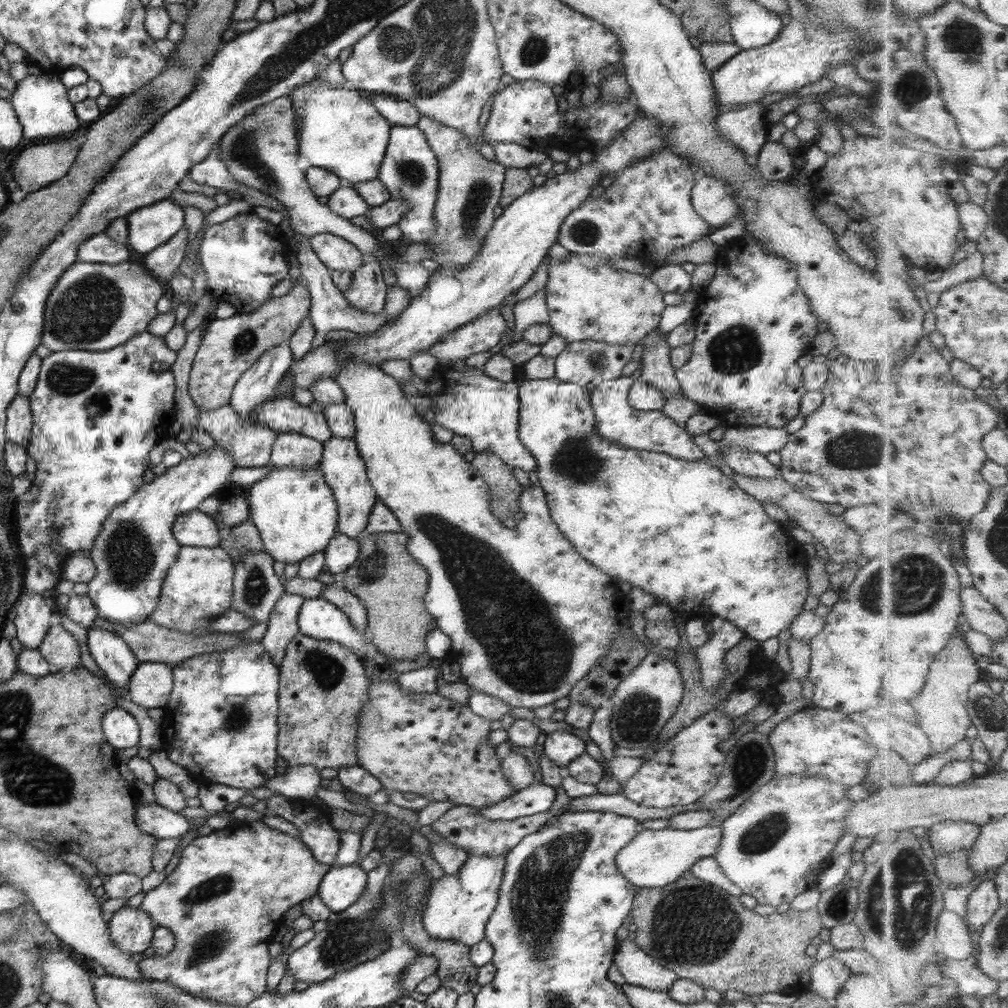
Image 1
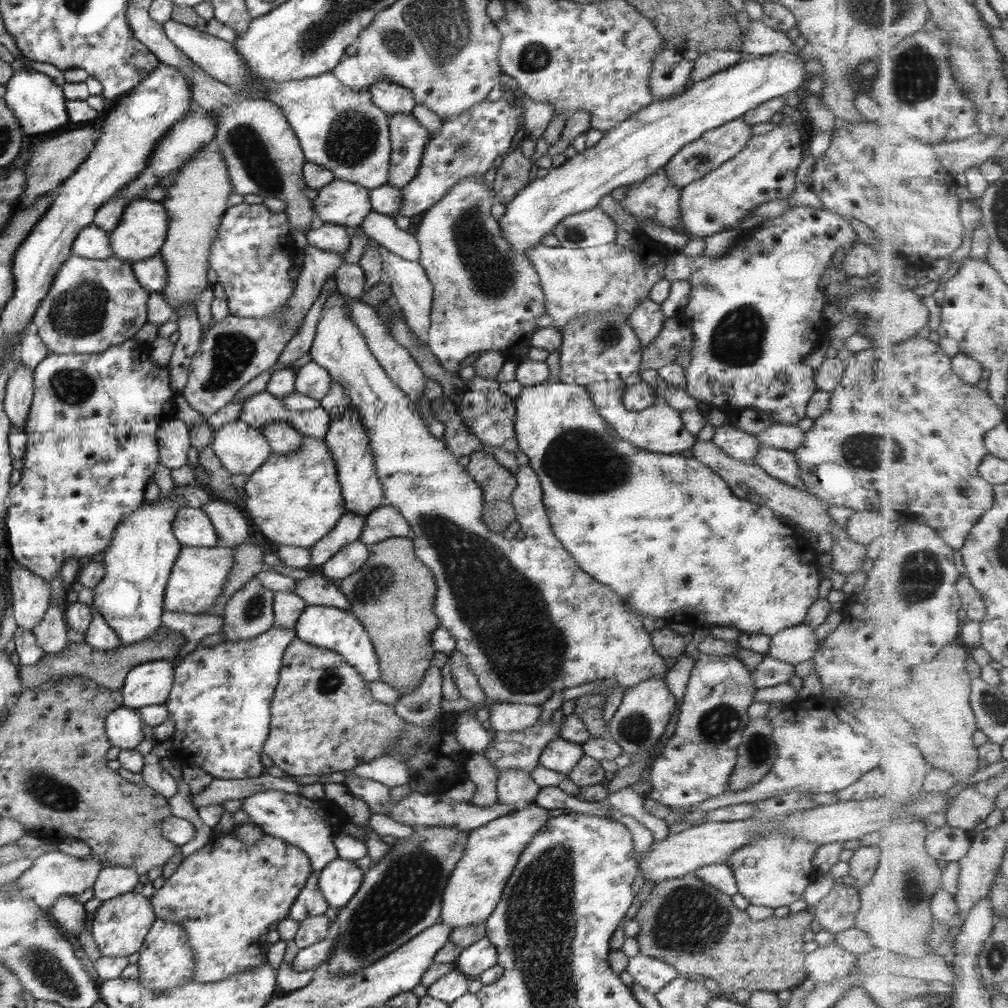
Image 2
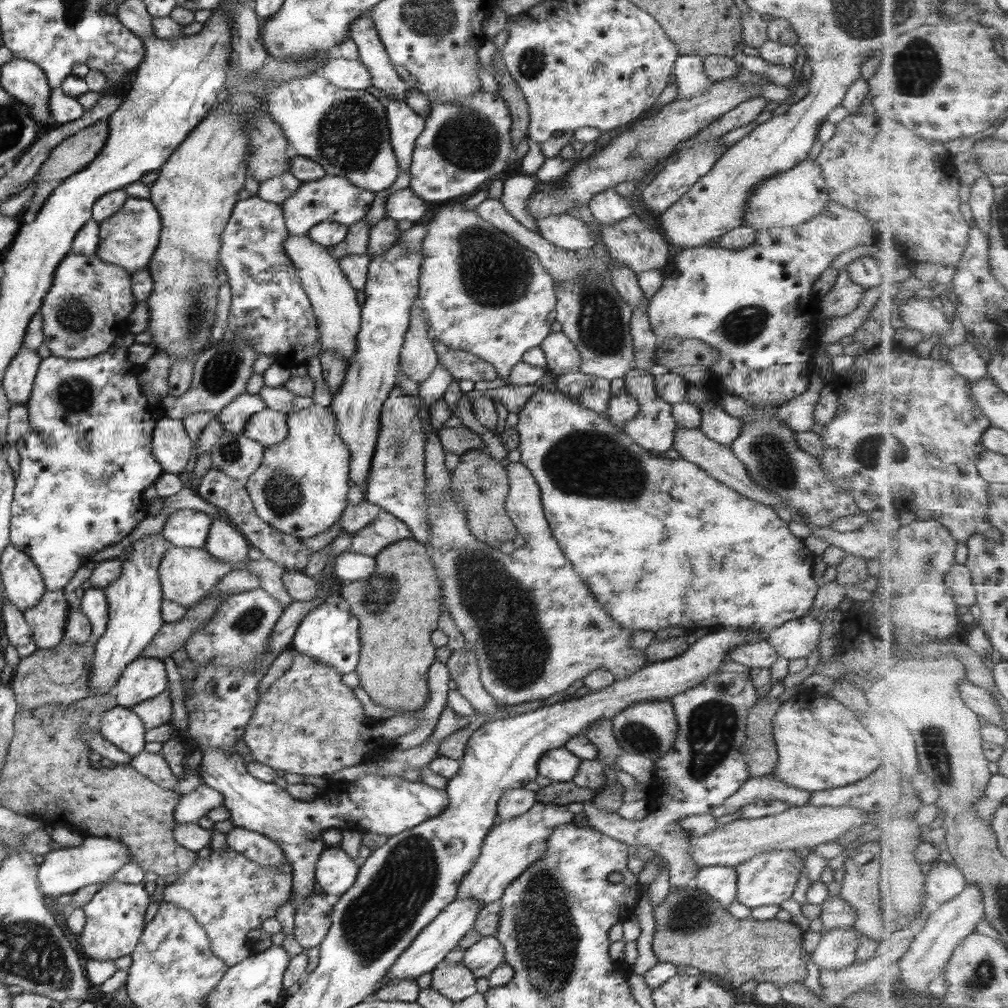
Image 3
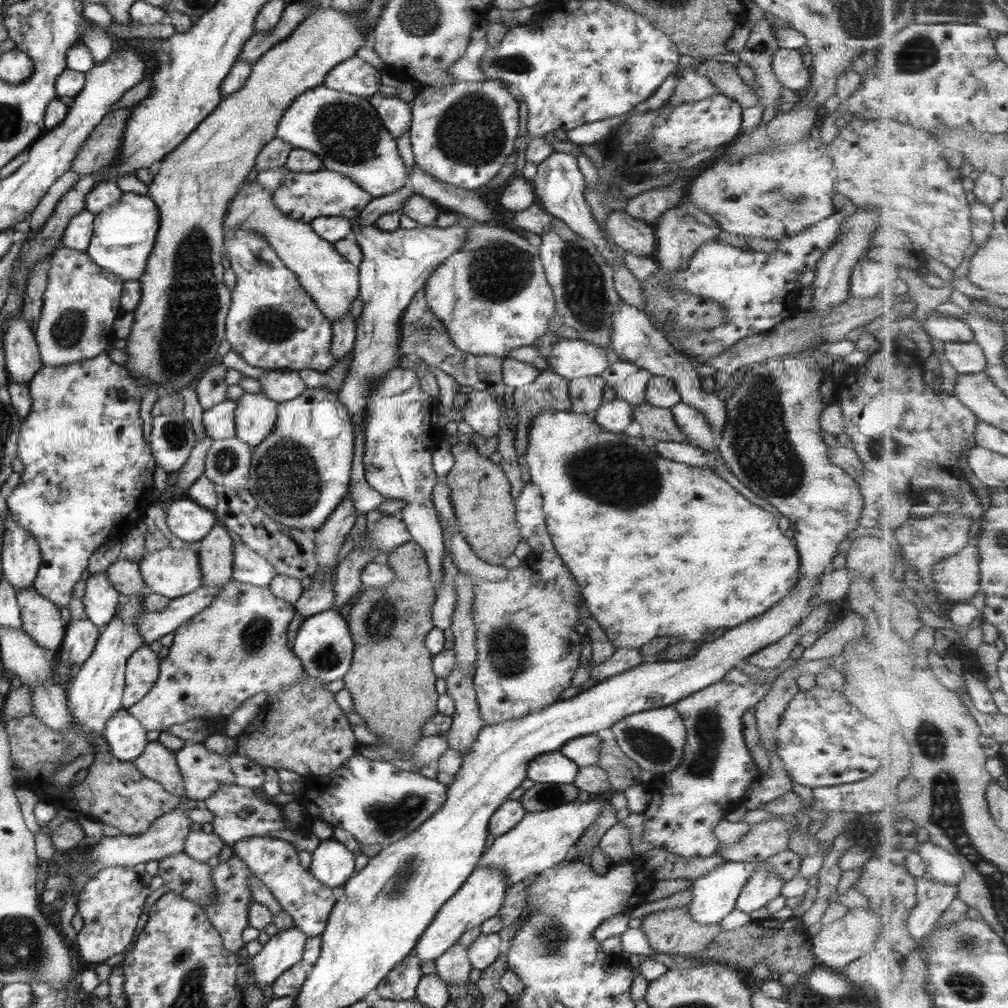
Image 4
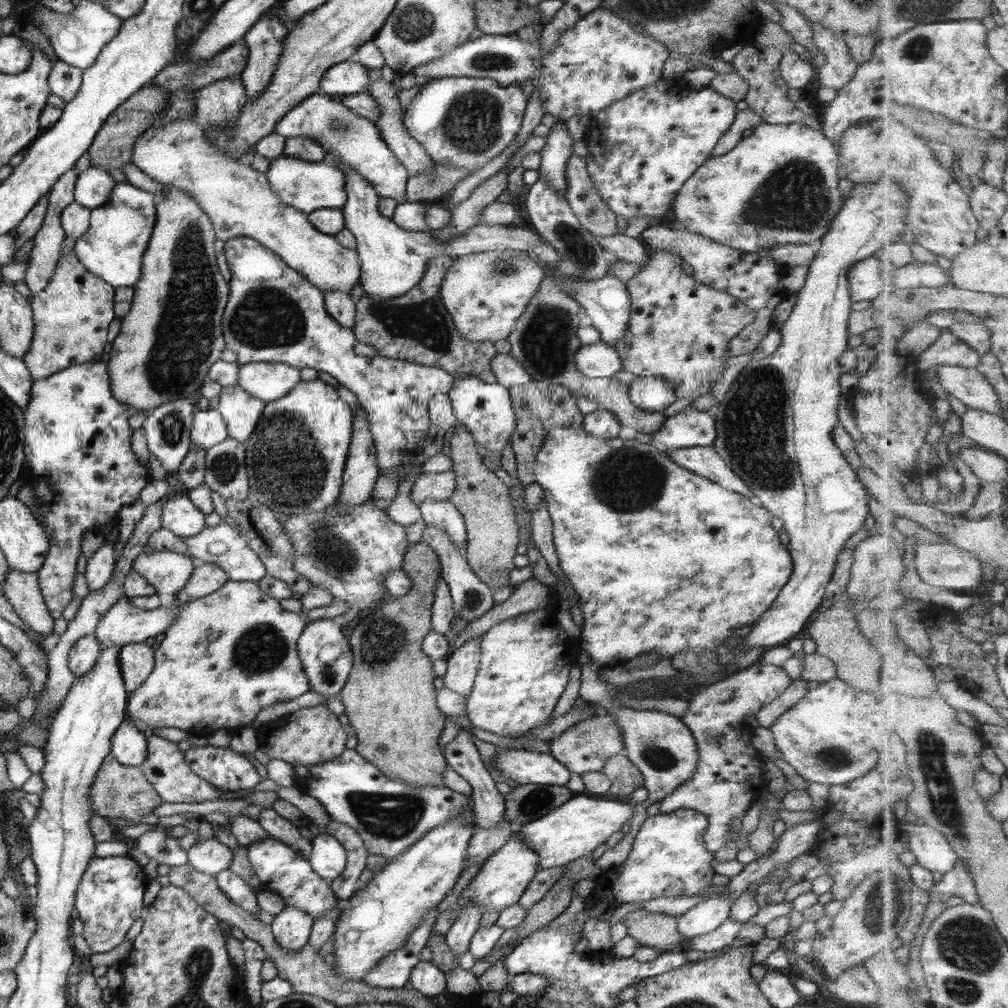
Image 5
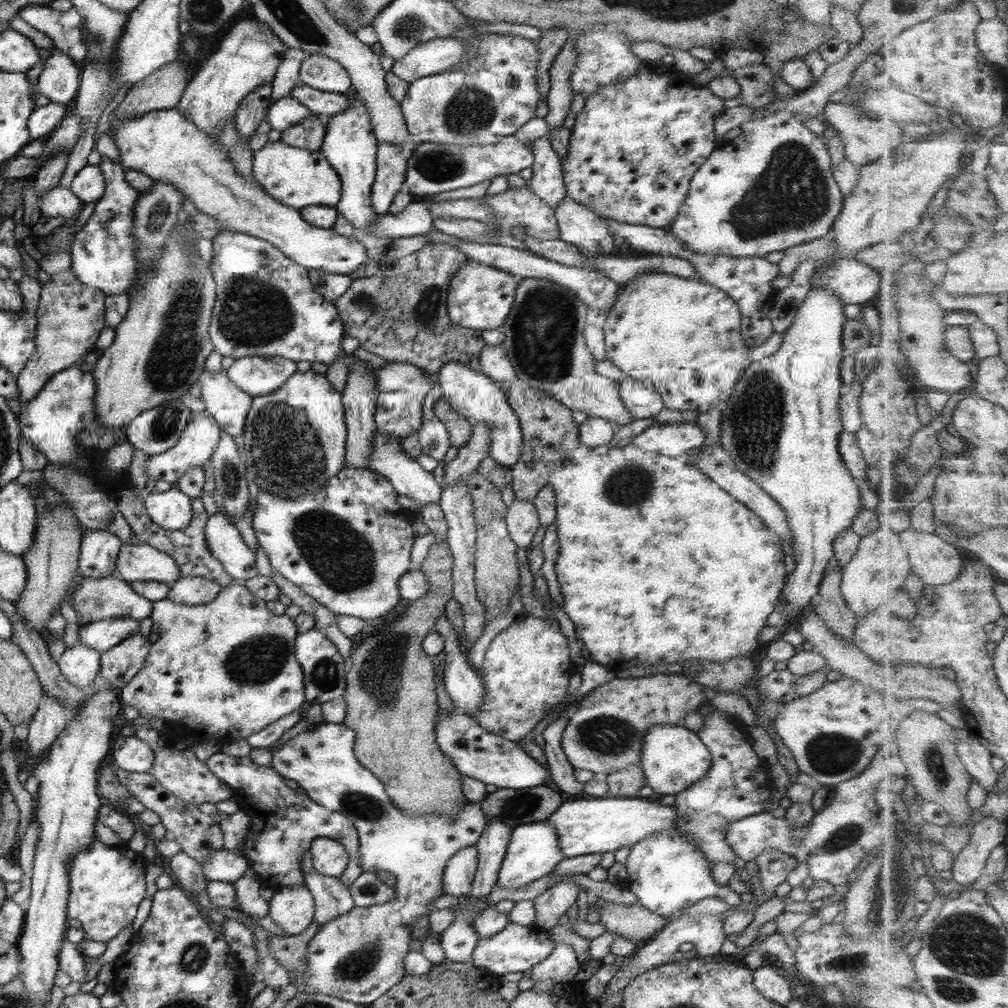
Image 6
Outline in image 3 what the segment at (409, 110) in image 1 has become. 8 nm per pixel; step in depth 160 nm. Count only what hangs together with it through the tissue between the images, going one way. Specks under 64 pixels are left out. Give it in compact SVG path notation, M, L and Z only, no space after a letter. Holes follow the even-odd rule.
M370 13L360 14L352 23L349 23L348 33L349 38L357 45L358 59L370 72L372 86L381 90L383 94L381 99L403 101L407 88L389 62L382 42L374 29Z

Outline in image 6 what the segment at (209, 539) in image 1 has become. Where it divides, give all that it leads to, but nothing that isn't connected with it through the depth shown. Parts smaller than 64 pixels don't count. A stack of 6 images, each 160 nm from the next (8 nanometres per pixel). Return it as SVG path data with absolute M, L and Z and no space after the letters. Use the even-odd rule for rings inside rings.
M179 489L153 490L144 496L146 516L163 530L183 530L192 519L190 498Z

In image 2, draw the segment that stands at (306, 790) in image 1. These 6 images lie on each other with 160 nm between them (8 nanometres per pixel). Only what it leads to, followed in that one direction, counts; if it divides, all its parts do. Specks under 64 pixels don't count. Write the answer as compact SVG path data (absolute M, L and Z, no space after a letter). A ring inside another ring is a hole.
M267 773L249 779L212 778L211 783L204 786L199 794L191 795L195 809L211 805L222 805L226 800L243 800L251 794L265 792L267 789L279 790L285 794L300 795L300 787L291 776L273 778Z

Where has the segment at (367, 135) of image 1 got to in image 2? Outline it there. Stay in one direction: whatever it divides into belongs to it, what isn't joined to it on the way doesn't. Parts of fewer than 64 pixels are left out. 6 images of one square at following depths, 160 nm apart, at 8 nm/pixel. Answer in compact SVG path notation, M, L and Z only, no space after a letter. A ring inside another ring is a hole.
M332 71L314 77L267 85L262 94L274 102L285 116L299 141L304 160L331 171L334 179L362 186L368 190L388 182L390 142L388 139L389 116L383 109L371 102L369 91L353 90L343 86Z

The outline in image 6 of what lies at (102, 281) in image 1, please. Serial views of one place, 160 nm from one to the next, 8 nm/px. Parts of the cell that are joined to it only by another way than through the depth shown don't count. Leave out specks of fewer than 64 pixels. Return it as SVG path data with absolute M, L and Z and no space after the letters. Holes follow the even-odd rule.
M71 270L50 276L49 282L40 286L38 305L35 310L36 347L31 358L16 376L17 391L21 403L29 403L46 382L59 370L78 364L78 360L95 349L95 340L105 327L105 295L97 288L85 286L77 281Z

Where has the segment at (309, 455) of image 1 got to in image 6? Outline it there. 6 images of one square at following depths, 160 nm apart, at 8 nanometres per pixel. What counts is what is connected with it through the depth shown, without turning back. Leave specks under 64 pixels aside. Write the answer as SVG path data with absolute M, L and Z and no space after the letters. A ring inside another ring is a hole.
M203 369L196 381L205 413L228 435L239 439L252 398L239 391L223 371Z

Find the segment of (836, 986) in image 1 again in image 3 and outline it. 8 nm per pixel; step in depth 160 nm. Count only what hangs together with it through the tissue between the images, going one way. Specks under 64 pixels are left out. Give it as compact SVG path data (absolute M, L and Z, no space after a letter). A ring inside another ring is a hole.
M853 926L825 930L810 953L811 961L819 969L841 970L854 962L859 937Z

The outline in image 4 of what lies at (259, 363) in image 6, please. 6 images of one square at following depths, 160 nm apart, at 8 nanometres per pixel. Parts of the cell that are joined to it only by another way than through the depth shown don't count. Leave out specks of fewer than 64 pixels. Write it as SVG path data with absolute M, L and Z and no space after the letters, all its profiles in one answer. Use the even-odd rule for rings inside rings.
M268 369L256 381L261 385L263 395L276 403L293 400L307 390L298 371L291 369Z

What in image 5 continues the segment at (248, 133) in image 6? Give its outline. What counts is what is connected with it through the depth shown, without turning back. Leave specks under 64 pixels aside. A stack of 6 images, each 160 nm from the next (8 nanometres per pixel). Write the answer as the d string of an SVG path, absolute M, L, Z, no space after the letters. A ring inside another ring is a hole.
M269 10L242 36L248 57L238 76L247 99L257 98L269 86L287 33L288 29Z

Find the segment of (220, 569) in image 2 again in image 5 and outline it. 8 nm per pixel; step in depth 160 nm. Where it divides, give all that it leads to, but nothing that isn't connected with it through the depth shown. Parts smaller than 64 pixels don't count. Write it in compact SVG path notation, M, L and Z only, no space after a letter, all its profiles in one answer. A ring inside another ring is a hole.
M173 551L139 553L132 562L132 571L140 574L155 590L156 594L174 594L187 582L194 569L189 556L175 554Z

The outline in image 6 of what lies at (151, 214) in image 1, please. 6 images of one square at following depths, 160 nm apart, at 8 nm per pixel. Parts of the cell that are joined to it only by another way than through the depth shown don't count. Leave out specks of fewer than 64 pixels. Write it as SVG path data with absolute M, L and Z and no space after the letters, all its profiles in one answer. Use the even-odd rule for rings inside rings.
M100 156L99 170L104 178L104 193L94 203L93 212L84 225L76 232L69 251L71 273L75 274L77 281L85 286L97 288L105 297L127 293L135 278L135 245L132 237L133 207L135 206L139 191L127 185L123 179L122 166Z

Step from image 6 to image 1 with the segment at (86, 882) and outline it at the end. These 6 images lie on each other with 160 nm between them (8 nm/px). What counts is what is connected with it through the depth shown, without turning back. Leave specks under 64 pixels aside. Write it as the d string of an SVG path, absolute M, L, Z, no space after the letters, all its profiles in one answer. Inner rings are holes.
M123 905L106 921L107 934L117 949L137 954L150 946L155 924L140 907Z

